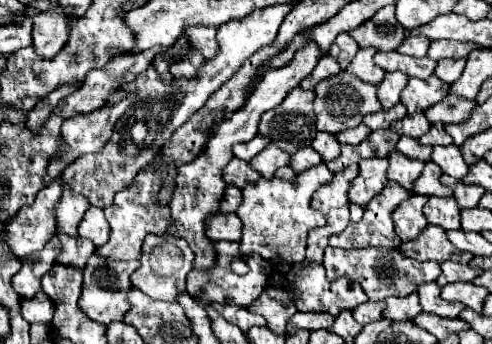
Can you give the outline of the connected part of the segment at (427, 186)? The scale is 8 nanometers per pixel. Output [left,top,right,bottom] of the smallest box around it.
[415,162,451,196]

